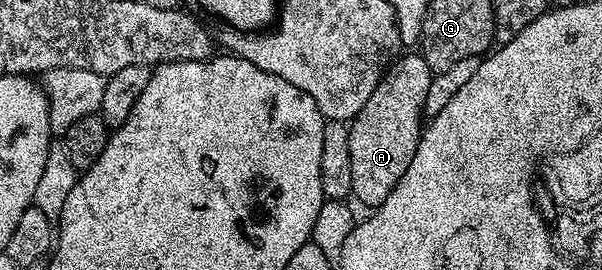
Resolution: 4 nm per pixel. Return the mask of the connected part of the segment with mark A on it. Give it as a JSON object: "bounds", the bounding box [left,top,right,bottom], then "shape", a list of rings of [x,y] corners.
{"bounds":[348,53,432,208],"shape":[[[403,53],[391,62],[380,84],[376,84],[376,92],[368,96],[368,104],[364,104],[349,123],[348,152],[352,152],[353,197],[359,198],[369,208],[384,204],[384,200],[392,196],[392,188],[400,184],[400,176],[408,172],[408,164],[422,138],[423,110],[431,77],[432,72],[421,53]]]}

